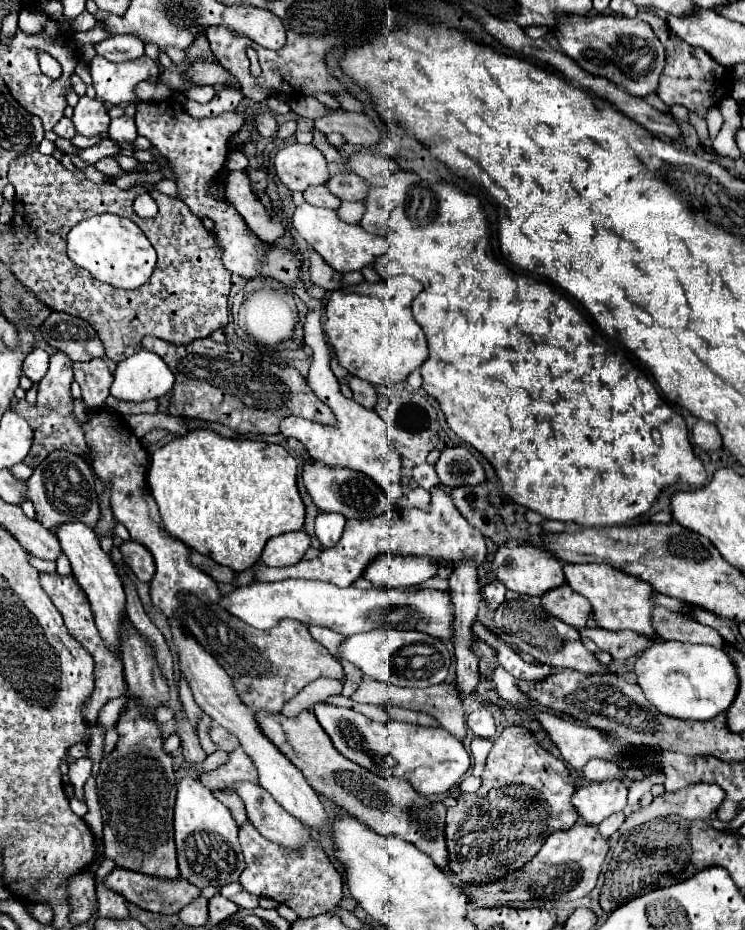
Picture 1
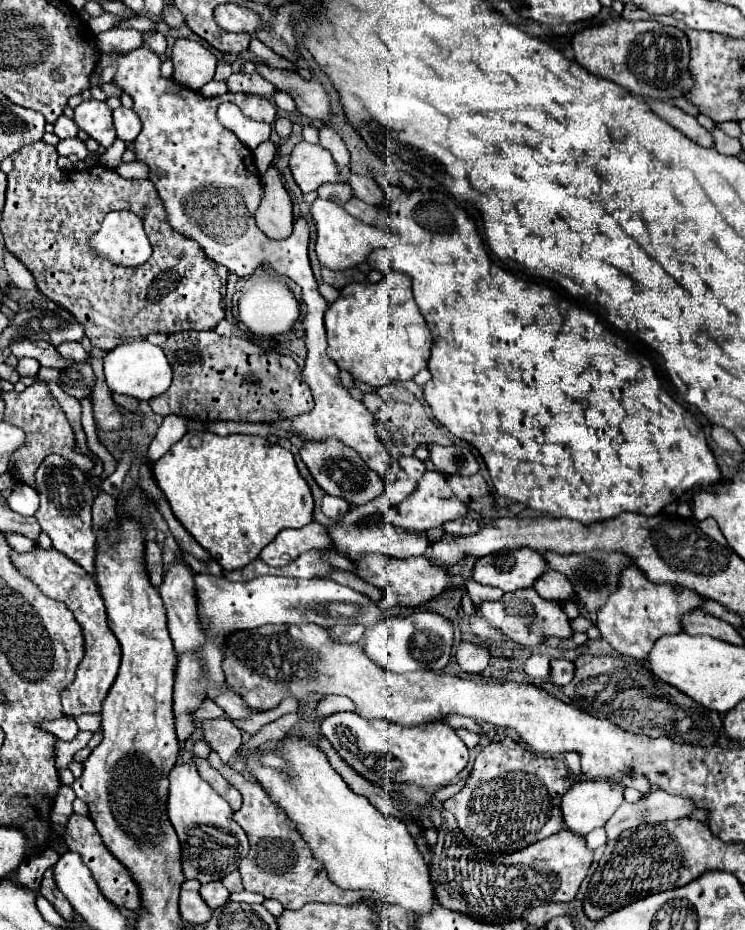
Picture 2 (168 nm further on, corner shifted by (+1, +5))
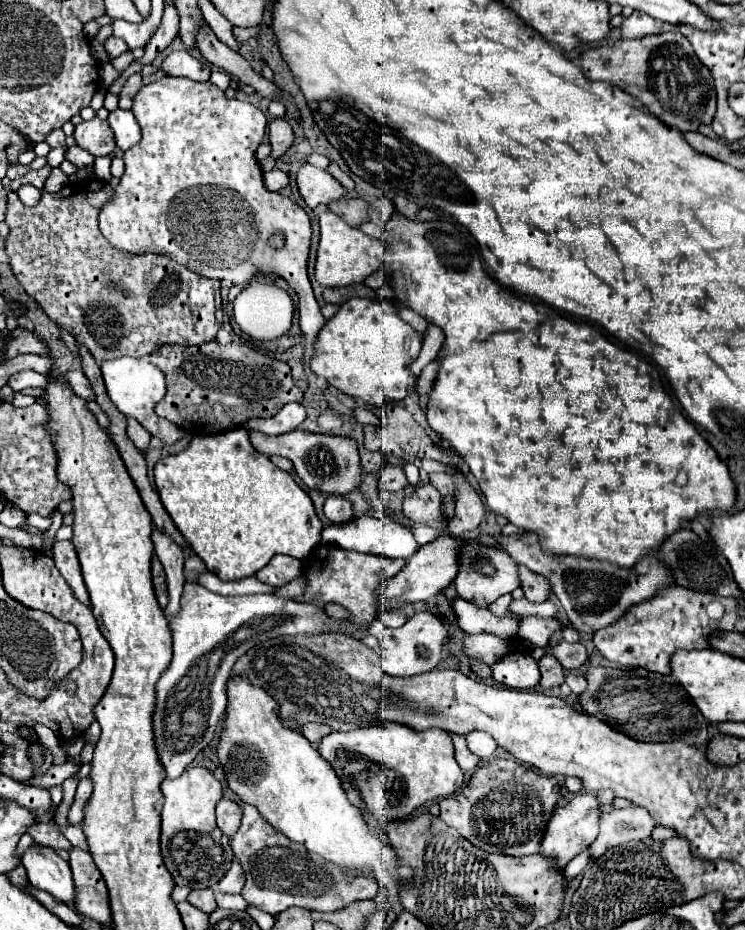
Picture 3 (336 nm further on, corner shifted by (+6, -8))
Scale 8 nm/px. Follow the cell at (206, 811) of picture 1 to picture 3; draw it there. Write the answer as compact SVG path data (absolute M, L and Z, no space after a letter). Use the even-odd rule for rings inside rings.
M189 766L179 778L165 778L161 784L161 792L165 796L163 812L161 812L161 856L171 872L173 880L177 886L189 886L189 888L213 888L223 874L231 868L233 860L233 850L229 844L229 838L219 830L215 824L215 806L223 798L221 792L221 782L203 766Z

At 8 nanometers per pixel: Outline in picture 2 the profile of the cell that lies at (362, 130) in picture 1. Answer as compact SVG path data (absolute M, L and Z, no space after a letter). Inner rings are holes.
M254 61L258 73L268 79L272 85L276 85L278 91L286 91L294 97L296 107L300 113L304 113L310 119L320 119L322 123L328 123L332 117L330 101L324 91L324 87L318 81L304 81L298 73L292 71L280 71L280 69L270 69L260 61Z

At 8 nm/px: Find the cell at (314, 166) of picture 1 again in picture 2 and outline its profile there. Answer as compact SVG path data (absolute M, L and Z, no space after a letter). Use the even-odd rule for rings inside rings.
M306 141L294 145L290 155L290 171L302 193L316 191L322 183L340 181L330 151Z

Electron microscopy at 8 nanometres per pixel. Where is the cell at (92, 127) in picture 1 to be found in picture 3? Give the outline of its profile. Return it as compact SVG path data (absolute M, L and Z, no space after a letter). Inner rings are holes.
M97 116L89 122L81 122L75 128L77 146L91 152L93 156L109 156L115 148L115 136L109 128L107 120L99 120Z

